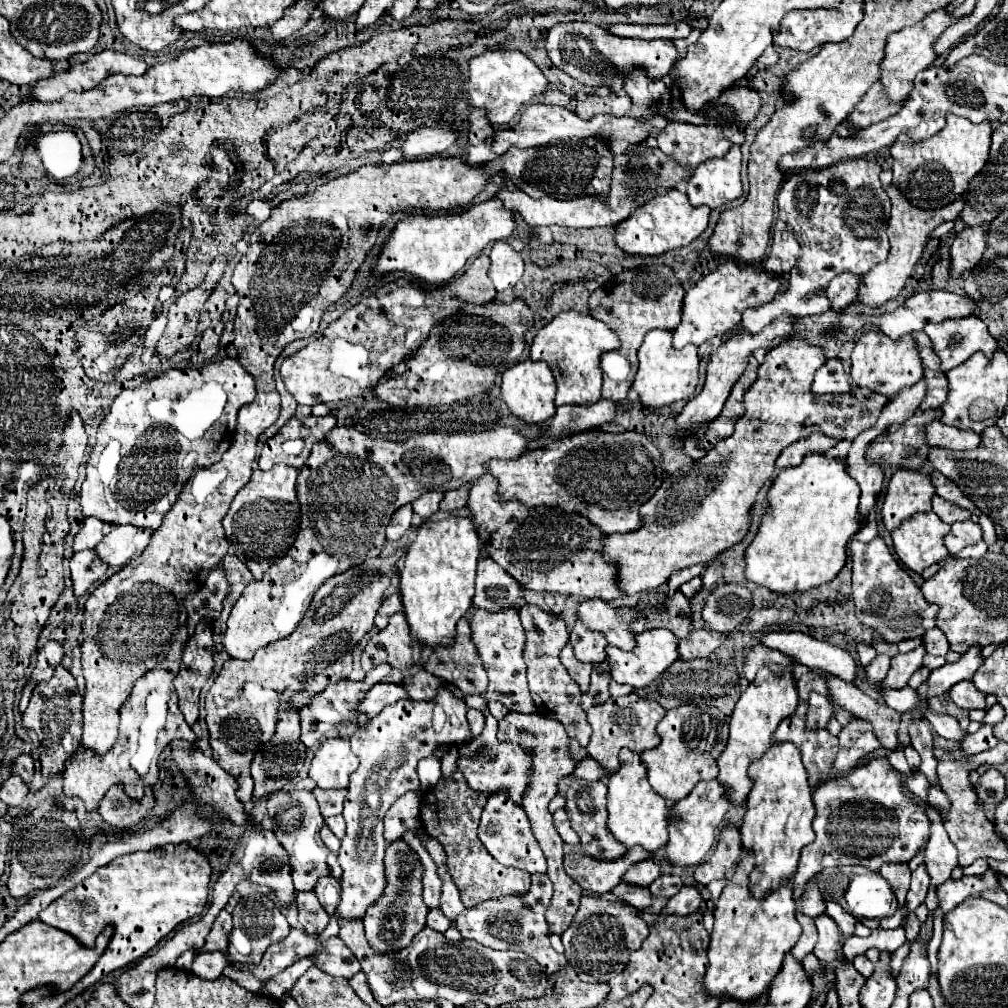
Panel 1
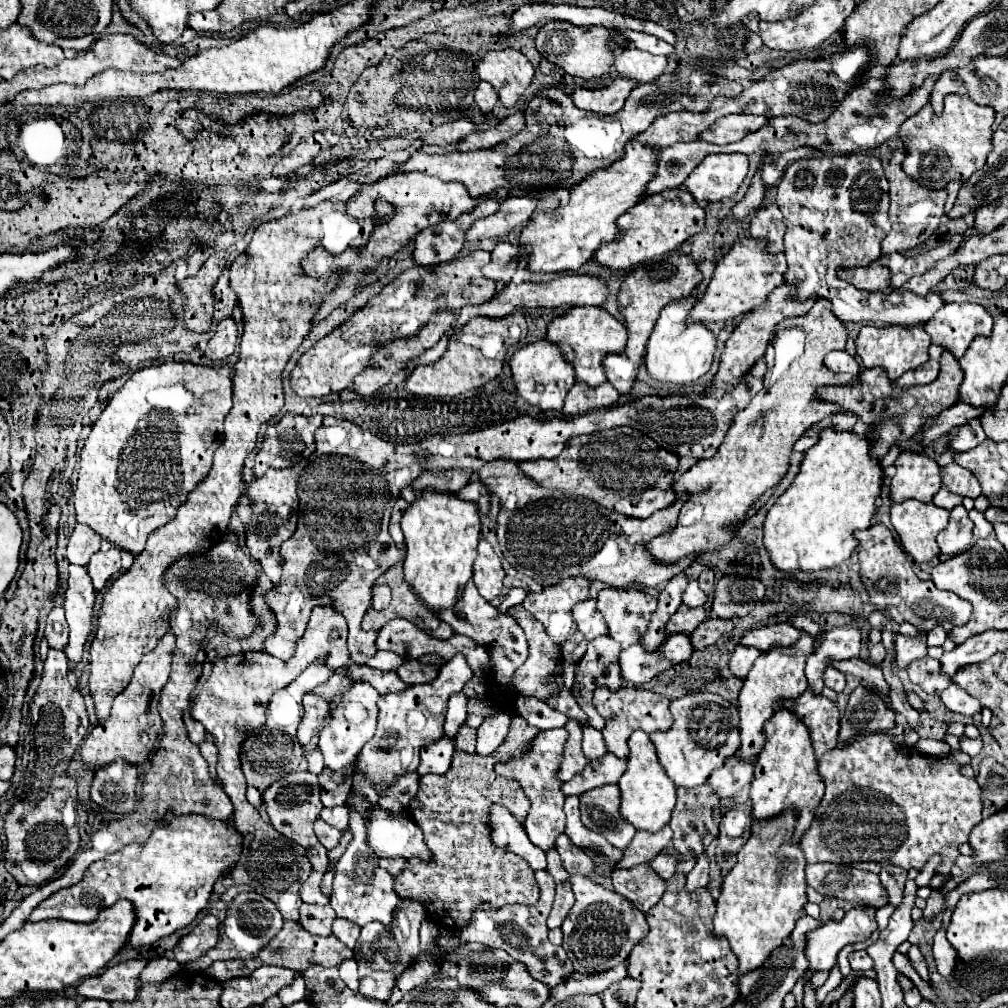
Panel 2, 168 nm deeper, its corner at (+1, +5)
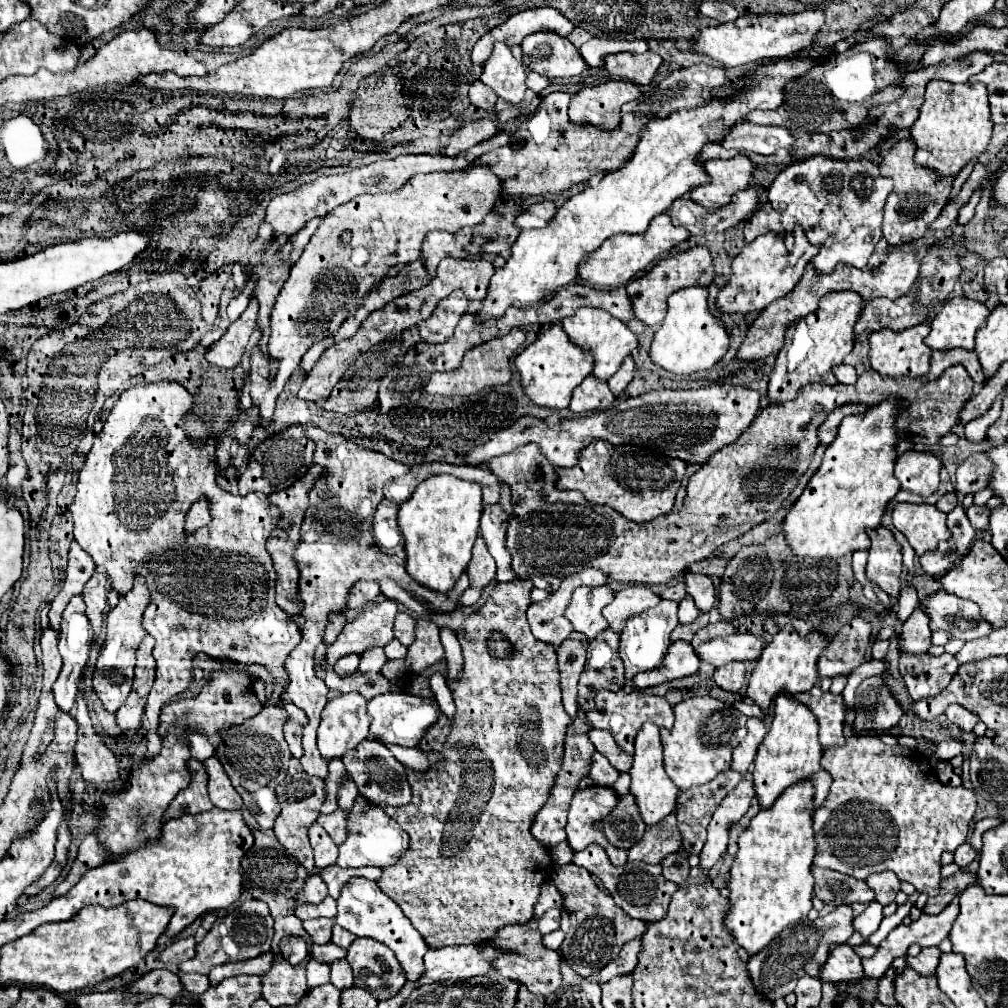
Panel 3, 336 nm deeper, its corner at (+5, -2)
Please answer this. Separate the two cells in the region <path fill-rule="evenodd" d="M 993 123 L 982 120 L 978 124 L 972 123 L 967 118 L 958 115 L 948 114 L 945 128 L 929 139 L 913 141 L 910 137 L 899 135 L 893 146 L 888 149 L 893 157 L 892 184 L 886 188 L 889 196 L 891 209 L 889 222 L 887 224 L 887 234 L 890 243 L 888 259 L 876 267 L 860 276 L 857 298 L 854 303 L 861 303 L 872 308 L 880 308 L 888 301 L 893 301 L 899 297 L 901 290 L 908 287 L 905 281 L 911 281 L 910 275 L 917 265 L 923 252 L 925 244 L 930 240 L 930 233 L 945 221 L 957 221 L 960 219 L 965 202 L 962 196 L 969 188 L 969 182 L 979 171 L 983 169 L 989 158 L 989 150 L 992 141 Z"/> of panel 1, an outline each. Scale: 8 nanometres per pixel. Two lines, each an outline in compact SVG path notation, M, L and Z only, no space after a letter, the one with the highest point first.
M948 114L945 128L929 139L913 141L899 135L888 149L893 157L892 184L903 197L919 209L939 209L955 199L962 198L969 188L969 182L983 169L989 158L993 123L982 120L978 124L967 118Z
M893 184L886 188L886 193L891 204L886 230L890 243L888 259L884 263L880 263L880 265L872 267L867 274L860 276L857 298L854 301L854 303L861 303L872 308L880 308L888 301L893 301L899 297L901 290L908 287L908 283L905 284L905 281L911 281L910 275L919 258L921 258L925 244L930 240L930 233L945 221L955 222L960 219L961 211L965 206L962 198L958 198L953 203L939 209L924 210L910 205L910 201L907 201L906 197L903 197L899 189L894 187Z

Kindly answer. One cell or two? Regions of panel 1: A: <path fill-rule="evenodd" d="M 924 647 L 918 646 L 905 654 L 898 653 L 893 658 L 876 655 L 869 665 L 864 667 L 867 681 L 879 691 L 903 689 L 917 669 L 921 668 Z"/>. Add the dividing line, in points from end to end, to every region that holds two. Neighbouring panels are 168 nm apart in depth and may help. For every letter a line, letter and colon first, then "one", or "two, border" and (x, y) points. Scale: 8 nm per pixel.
A: two, border (891, 658), (886, 674), (876, 686)

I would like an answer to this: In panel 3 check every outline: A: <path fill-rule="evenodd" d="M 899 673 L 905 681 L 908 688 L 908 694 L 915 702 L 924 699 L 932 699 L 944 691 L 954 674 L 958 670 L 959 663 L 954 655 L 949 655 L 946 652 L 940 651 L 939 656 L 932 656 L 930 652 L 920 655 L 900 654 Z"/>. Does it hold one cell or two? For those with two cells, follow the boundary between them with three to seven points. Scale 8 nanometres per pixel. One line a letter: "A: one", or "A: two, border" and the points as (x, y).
A: one

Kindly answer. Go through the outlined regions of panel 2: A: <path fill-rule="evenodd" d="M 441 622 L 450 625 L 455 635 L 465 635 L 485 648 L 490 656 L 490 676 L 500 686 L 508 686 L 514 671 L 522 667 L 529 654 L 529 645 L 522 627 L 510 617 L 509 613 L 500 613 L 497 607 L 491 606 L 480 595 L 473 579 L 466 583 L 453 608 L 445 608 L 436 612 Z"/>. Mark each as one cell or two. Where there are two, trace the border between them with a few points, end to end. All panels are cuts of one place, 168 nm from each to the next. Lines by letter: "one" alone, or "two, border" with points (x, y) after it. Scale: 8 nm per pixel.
A: one

